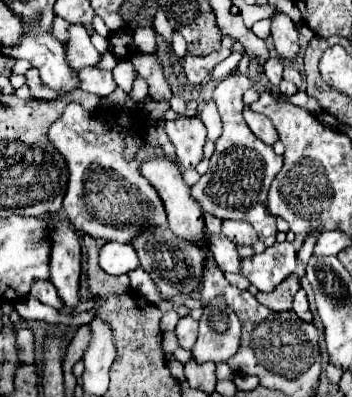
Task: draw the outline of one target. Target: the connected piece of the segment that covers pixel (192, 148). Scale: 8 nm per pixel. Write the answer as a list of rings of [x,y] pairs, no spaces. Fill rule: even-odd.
[[[199,116],[195,118],[179,118],[165,122],[165,132],[177,150],[177,158],[183,168],[195,168],[203,160],[203,144],[205,144],[205,124]]]

